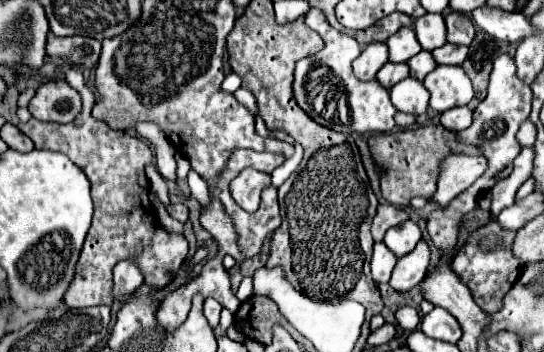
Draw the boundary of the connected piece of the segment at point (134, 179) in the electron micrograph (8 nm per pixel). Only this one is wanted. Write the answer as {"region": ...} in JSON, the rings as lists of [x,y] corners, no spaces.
{"region":[[[70,68],[66,72],[66,80],[82,94],[82,114],[76,118],[76,122],[56,124],[32,118],[26,124],[18,124],[18,128],[34,142],[38,150],[66,154],[84,170],[92,186],[94,218],[76,264],[76,276],[64,296],[64,304],[72,308],[110,304],[112,268],[126,258],[134,258],[138,262],[144,282],[150,288],[164,288],[174,280],[176,272],[188,258],[188,240],[184,234],[166,232],[158,224],[158,216],[154,216],[154,208],[148,200],[150,182],[144,174],[144,168],[152,162],[152,150],[144,140],[128,136],[120,130],[112,130],[106,122],[92,118],[90,110],[94,104],[94,94],[88,90],[78,68]]]}

